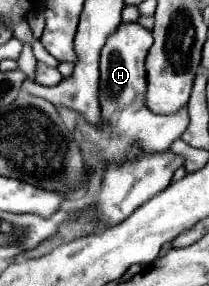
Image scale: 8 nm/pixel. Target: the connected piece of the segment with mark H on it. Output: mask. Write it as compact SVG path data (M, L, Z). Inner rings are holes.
M120 23L118 29L106 39L100 53L100 105L104 127L88 127L80 119L78 131L82 133L82 151L90 171L102 169L106 161L128 161L126 147L134 141L140 143L142 153L166 151L188 127L188 109L182 107L172 115L156 115L144 107L146 71L144 57L152 45L152 31L140 23Z

